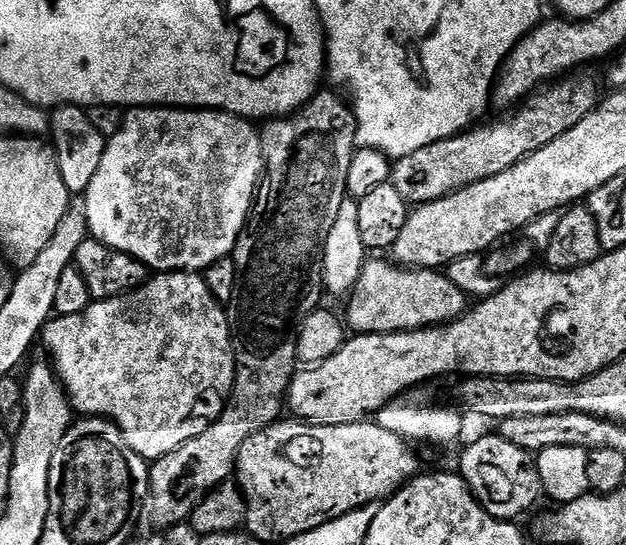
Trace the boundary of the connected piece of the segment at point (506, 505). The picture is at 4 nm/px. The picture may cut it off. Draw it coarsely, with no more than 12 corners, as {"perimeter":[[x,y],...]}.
{"perimeter":[[498,435],[466,446],[476,502],[515,522],[542,497],[535,456]]}

